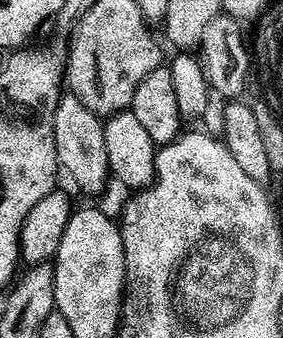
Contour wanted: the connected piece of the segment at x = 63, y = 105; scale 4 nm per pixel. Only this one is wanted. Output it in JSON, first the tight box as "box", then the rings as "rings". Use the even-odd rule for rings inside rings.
{"box":[54,94,111,194],"rings":[[[73,94],[58,97],[58,108],[54,111],[54,141],[61,171],[74,179],[80,191],[101,194],[106,188],[106,181],[111,179],[108,146],[104,146],[104,124]]]}

